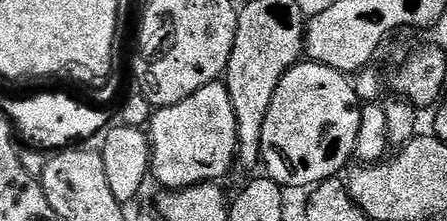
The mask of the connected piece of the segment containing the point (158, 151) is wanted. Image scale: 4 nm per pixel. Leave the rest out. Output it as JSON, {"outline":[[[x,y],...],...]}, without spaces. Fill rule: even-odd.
{"outline":[[[225,81],[204,84],[200,92],[192,92],[188,100],[180,104],[159,106],[151,113],[148,123],[150,136],[150,174],[162,185],[163,191],[187,190],[190,186],[199,186],[202,182],[217,183],[230,169],[235,169],[238,157],[238,125],[236,112],[232,108],[232,96]]]}

